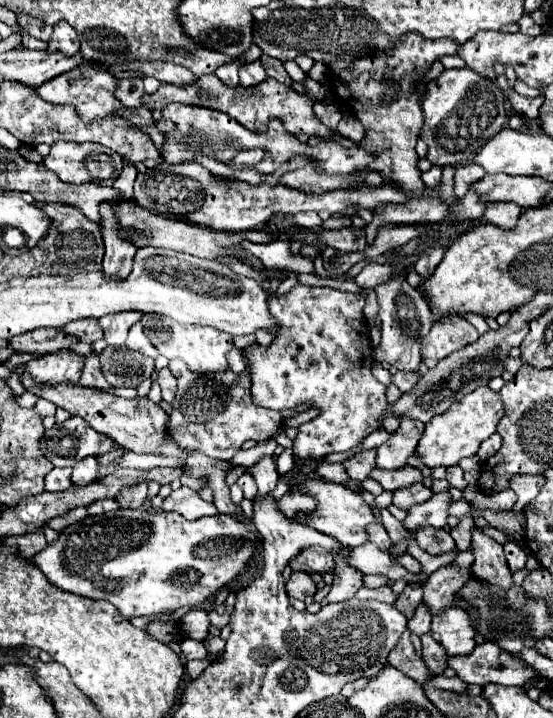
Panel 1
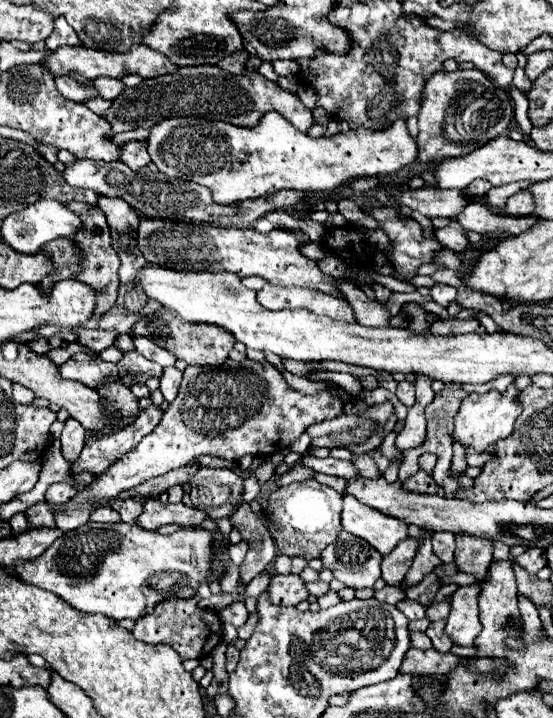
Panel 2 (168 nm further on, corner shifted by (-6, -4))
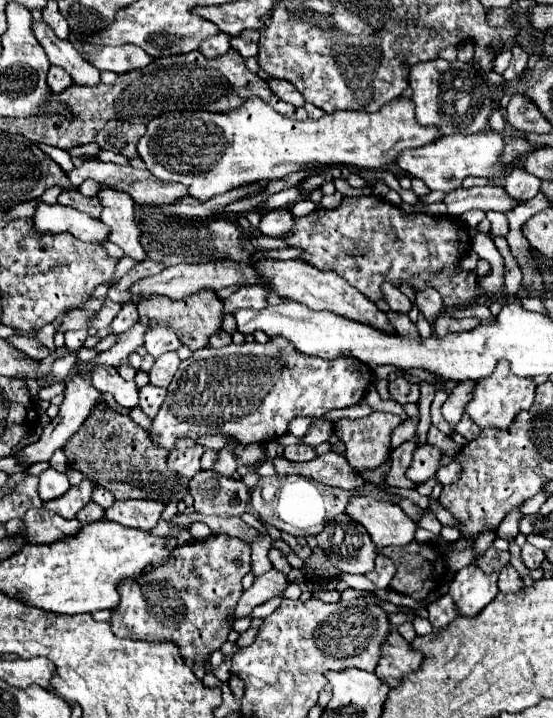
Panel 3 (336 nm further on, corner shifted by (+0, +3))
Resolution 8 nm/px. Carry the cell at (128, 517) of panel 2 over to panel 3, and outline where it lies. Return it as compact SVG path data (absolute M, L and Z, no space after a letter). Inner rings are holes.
M96 487L96 489L92 491L92 501L106 509L108 505L112 505L112 503L114 503L114 495L110 495L110 493L108 493L106 489L102 489L102 487Z

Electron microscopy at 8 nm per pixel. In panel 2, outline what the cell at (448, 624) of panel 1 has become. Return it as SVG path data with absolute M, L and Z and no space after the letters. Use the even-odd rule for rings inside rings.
M460 586L452 596L452 610L444 632L456 646L474 646L482 624L478 620L480 586Z

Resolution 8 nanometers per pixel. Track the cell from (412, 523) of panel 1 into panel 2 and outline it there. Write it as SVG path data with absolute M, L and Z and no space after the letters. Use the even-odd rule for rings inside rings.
M424 538L402 540L390 554L384 556L384 560L382 560L382 578L386 580L386 584L398 586L404 580L408 568L412 566L416 550L420 548L422 542L424 542Z

